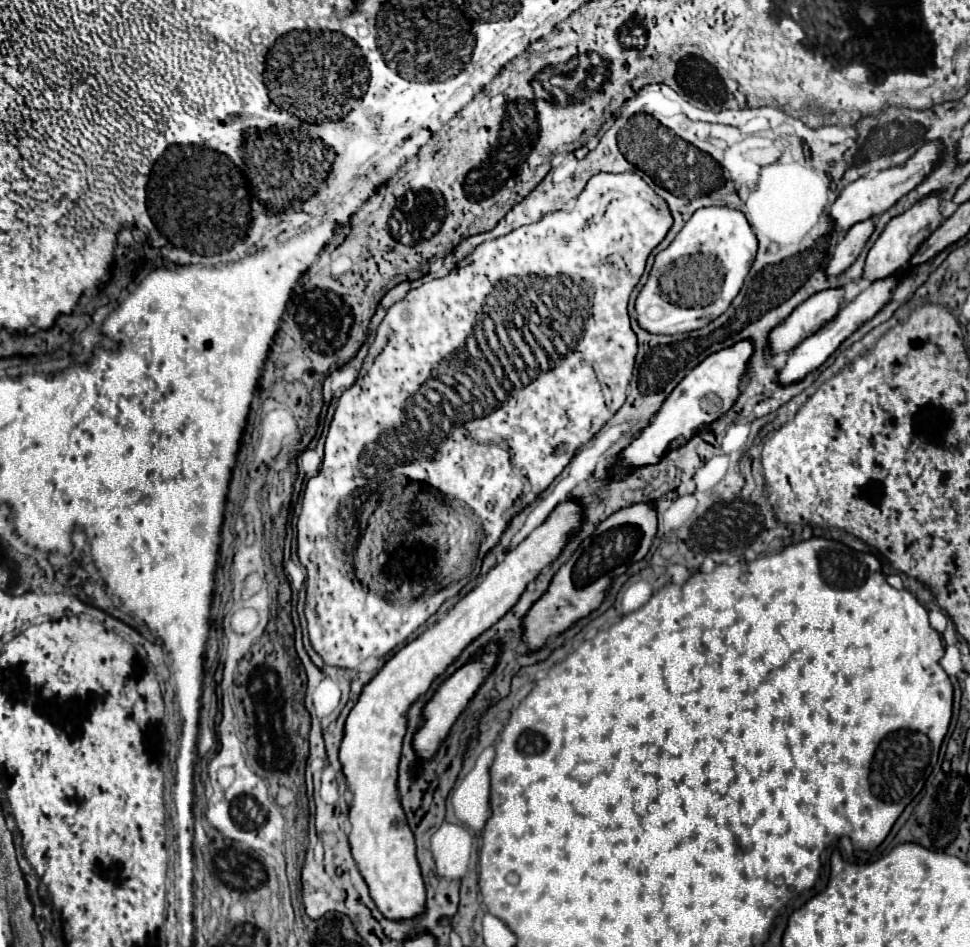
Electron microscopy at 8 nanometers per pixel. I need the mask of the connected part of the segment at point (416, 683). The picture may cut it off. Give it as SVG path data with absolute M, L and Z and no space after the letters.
M565 500L559 504L541 526L537 526L515 550L505 554L501 564L497 564L471 594L463 596L453 610L401 648L383 666L383 670L365 686L357 706L347 718L339 756L347 782L355 792L349 812L353 826L349 844L359 872L369 886L369 894L387 920L413 920L425 912L427 900L415 858L415 838L397 798L397 764L405 736L405 714L471 640L511 610L525 586L561 554L565 542L579 530L581 518L581 506L577 502Z

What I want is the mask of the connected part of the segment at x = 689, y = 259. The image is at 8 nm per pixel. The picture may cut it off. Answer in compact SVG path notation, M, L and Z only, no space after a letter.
M727 206L697 210L675 240L655 256L647 284L635 300L635 316L649 334L683 334L721 316L739 294L753 264L757 238L747 218Z

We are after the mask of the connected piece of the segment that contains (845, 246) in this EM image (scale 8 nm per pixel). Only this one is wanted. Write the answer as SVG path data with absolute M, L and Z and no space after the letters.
M871 218L855 224L853 228L849 228L845 238L837 244L831 260L827 262L825 274L829 274L829 278L835 278L835 276L843 274L857 260L857 256L863 250L871 232L873 232L873 220Z

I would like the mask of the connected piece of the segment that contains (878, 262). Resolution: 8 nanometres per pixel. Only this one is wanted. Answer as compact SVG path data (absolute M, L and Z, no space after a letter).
M929 194L927 198L923 198L921 202L917 202L911 210L907 210L905 214L893 218L883 234L877 238L877 242L871 246L867 260L865 260L865 268L863 268L863 278L869 282L877 282L881 278L887 278L891 274L895 274L897 270L901 270L905 266L905 262L909 262L909 258L919 250L919 246L925 242L925 238L929 238L929 234L933 234L933 230L937 230L937 226L943 222L941 216L941 200L937 194Z

